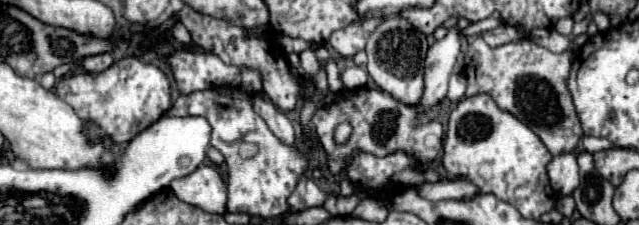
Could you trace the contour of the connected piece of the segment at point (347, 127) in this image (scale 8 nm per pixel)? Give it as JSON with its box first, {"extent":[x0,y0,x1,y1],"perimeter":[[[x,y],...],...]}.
{"extent":[335,122,353,144],"perimeter":[[[341,122],[341,124],[335,128],[335,142],[337,142],[337,144],[345,144],[345,142],[349,140],[351,132],[353,132],[351,124],[349,124],[349,122]]]}

